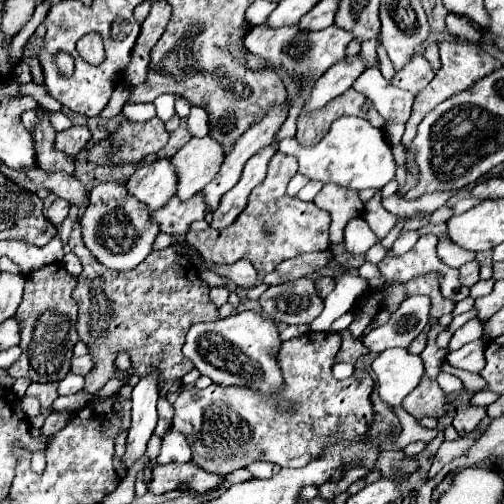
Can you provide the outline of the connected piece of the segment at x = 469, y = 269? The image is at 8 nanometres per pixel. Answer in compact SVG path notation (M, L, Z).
M472 260L472 262L468 262L468 264L464 264L462 268L460 268L460 282L464 284L464 286L474 286L476 282L478 282L478 262L476 260Z

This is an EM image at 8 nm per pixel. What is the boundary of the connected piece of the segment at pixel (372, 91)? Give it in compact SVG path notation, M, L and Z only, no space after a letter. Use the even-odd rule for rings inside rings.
M366 68L354 82L354 90L366 94L372 100L376 110L386 118L386 122L406 122L412 114L414 96L406 90L398 90L388 84L382 72L374 68Z

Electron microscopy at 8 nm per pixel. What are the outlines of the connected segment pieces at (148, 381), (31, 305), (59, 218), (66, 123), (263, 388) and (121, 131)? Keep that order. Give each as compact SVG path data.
M152 368L132 390L132 428L128 430L128 450L124 456L126 470L146 452L146 444L156 428L156 402L160 398L160 374Z
M48 264L26 278L26 292L16 310L16 320L22 334L22 356L8 368L12 378L28 378L32 382L60 382L70 372L72 348L78 342L76 316L78 308L72 298L78 278L72 276L62 264Z
M56 198L56 200L52 202L52 206L48 208L48 212L46 212L50 224L60 226L60 224L64 222L64 218L68 216L68 210L70 210L70 204L68 204L66 200L62 200L62 198Z
M48 112L48 116L50 116L50 124L52 124L58 132L72 126L72 122L70 122L62 112Z
M246 310L214 322L194 324L182 352L194 362L200 374L212 378L216 384L236 384L258 388L260 392L274 392L282 386L282 374L276 364L280 344L276 324L270 318L262 318L258 312Z
M160 118L148 122L126 120L110 138L96 142L88 148L88 160L98 166L138 164L146 154L158 152L166 146L170 132Z

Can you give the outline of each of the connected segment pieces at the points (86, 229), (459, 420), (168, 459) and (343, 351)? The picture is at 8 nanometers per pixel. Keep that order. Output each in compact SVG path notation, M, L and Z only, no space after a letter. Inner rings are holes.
M100 182L90 192L90 204L80 218L82 238L86 248L94 254L98 262L114 270L136 268L152 250L154 238L160 232L158 222L150 218L146 204L138 202L124 184L118 182Z
M464 406L464 408L458 408L456 416L454 416L454 422L452 426L456 428L456 432L460 436L464 434L470 434L472 430L476 430L478 422L486 416L486 408L480 408L480 406Z
M170 430L162 438L162 448L158 454L158 464L172 464L172 462L190 462L190 444L186 436L178 430Z
M342 330L340 336L342 336L342 348L340 348L338 354L336 354L336 362L350 362L350 364L356 364L360 356L369 353L368 349L362 346L360 340L352 338L352 334L350 334L348 330Z

